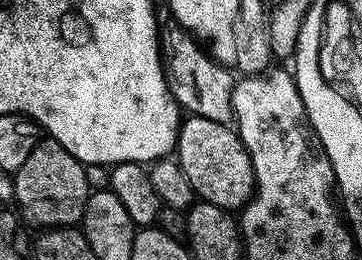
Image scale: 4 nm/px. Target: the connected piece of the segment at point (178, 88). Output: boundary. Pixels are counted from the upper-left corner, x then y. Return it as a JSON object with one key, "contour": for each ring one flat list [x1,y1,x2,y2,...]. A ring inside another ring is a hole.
{"contour":[[179,25,163,28,162,62,168,91,188,115,201,115,210,121,231,124,234,75,225,64,217,63,195,35]]}

